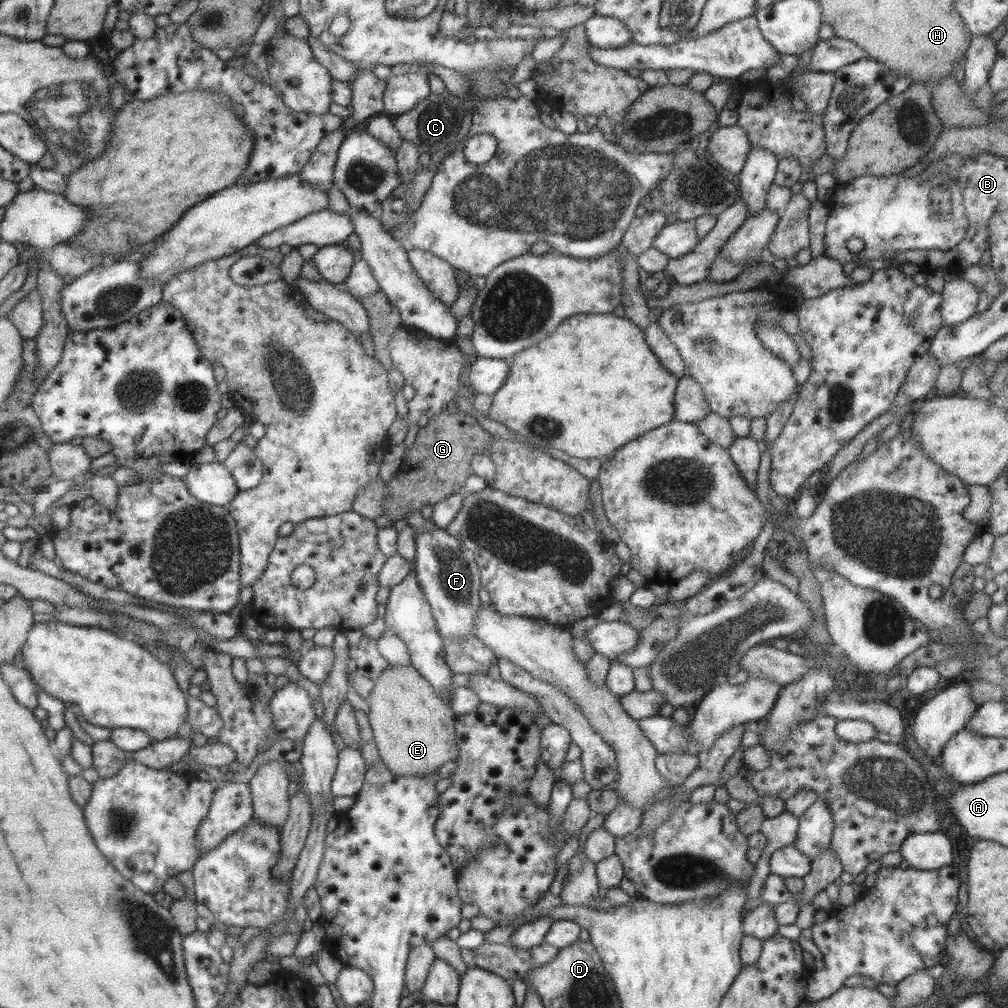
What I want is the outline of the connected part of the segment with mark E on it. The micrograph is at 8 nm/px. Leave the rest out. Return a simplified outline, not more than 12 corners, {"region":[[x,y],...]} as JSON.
{"region":[[410,664],[366,714],[380,761],[421,777],[457,756],[454,717]]}

